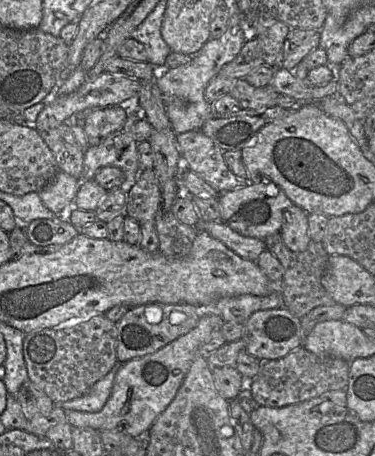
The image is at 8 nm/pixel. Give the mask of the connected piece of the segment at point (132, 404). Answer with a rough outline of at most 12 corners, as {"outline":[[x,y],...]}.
{"outline":[[223,319],[197,325],[117,371],[98,412],[65,411],[72,427],[147,432]]}

